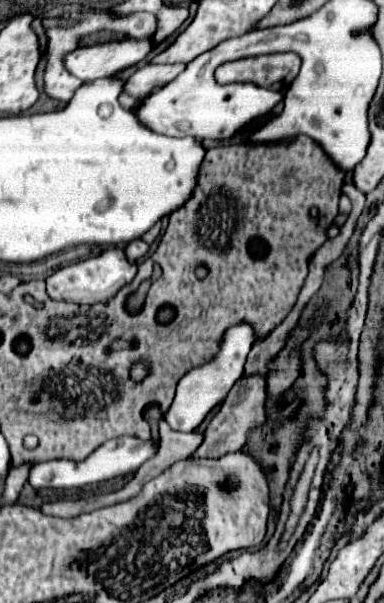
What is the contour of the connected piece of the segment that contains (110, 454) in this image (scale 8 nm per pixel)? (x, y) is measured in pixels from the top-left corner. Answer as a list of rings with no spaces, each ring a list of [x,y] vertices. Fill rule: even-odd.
[[[116,437],[100,445],[92,455],[88,455],[84,461],[68,461],[68,459],[56,459],[56,461],[44,461],[36,463],[30,471],[30,485],[38,491],[44,487],[50,489],[78,489],[90,483],[100,483],[118,475],[126,475],[130,471],[136,471],[144,461],[156,455],[160,447],[160,439],[148,439],[142,441],[138,437]]]

